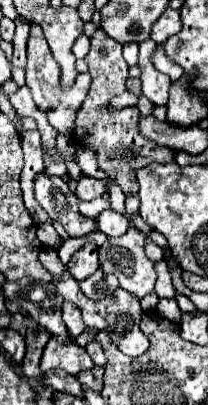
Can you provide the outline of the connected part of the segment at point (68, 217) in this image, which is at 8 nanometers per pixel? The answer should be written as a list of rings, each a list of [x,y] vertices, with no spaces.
[[[45,171],[39,173],[35,177],[35,199],[53,221],[63,225],[69,237],[85,237],[95,229],[93,219],[81,217],[77,197],[61,177],[47,175]]]

